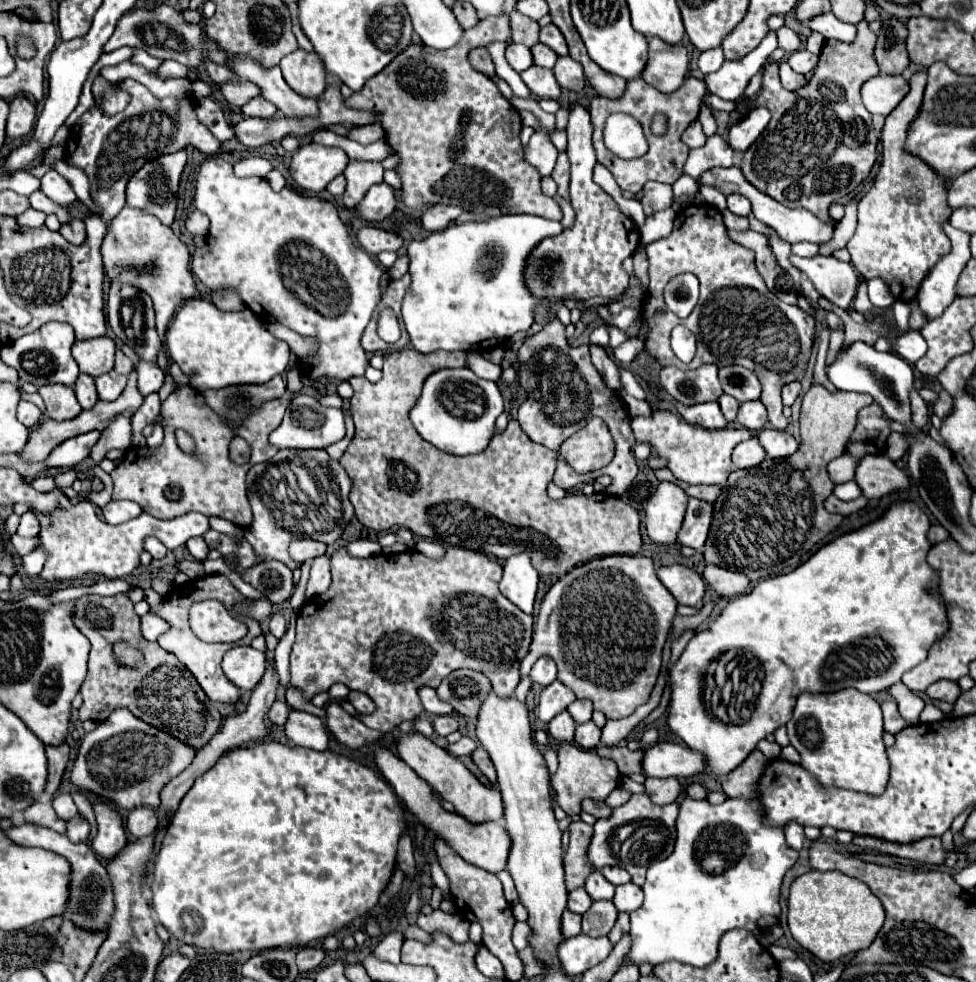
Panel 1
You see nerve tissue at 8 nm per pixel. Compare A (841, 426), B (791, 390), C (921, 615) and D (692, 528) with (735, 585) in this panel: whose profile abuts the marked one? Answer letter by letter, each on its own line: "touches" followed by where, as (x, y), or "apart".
A: touches (732, 569)
B: apart
C: touches (742, 593)
D: apart

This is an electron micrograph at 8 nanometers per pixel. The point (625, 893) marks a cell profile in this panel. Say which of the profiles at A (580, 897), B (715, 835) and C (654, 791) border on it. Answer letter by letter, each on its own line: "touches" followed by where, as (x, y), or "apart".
A: apart
B: touches (642, 902)
C: apart

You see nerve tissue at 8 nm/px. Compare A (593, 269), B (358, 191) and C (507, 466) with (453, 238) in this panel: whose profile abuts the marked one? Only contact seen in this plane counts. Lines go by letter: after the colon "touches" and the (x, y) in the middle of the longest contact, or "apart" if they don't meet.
A: touches (525, 267)
B: apart
C: touches (437, 351)

